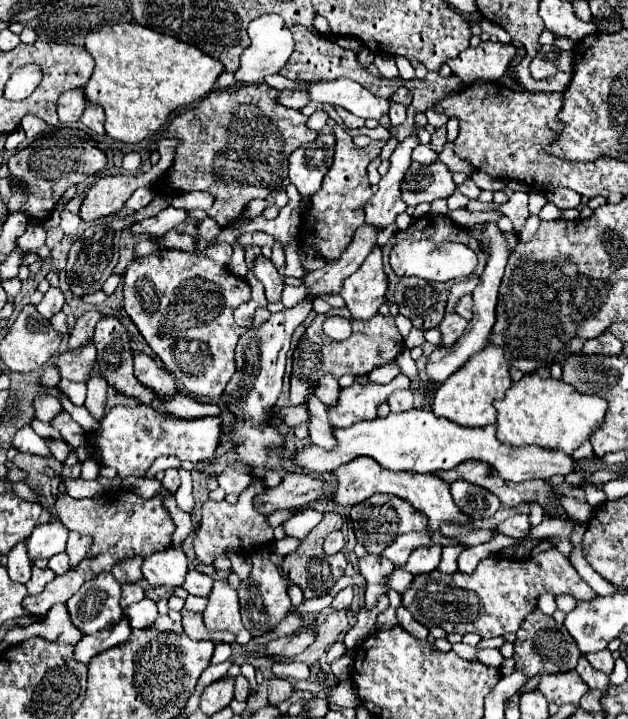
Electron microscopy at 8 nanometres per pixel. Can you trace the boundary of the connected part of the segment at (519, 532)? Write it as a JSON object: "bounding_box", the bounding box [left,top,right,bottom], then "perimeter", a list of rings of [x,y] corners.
{"bounding_box":[497,514,531,538],"perimeter":[[[515,514],[511,518],[507,518],[499,528],[497,532],[505,534],[505,536],[511,536],[511,538],[523,538],[531,528],[531,522],[529,522],[529,516],[527,514]]]}

